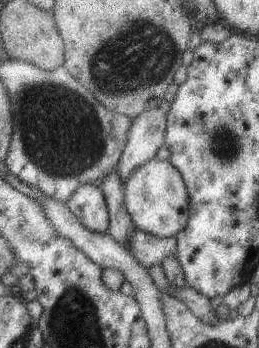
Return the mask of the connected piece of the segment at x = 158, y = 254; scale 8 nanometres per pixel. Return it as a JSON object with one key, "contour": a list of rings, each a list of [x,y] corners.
{"contour":[[[133,228],[133,234],[131,234],[129,244],[127,244],[127,250],[145,268],[153,266],[153,264],[161,264],[163,258],[167,258],[167,256],[173,258],[177,254],[175,238],[149,236],[147,232],[141,232],[139,228]]]}

